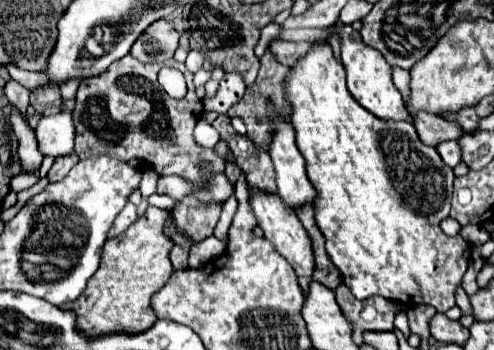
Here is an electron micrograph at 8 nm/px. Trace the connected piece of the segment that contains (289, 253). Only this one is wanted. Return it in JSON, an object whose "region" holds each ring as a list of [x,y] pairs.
{"region":[[[254,194],[254,196],[250,196],[250,204],[252,204],[252,210],[256,214],[258,226],[264,230],[264,236],[292,264],[292,268],[298,276],[300,288],[304,290],[304,294],[308,294],[308,282],[312,282],[312,274],[314,274],[314,252],[312,252],[310,236],[306,234],[302,222],[298,220],[298,216],[294,216],[286,208],[286,204],[280,200],[278,194]]]}

